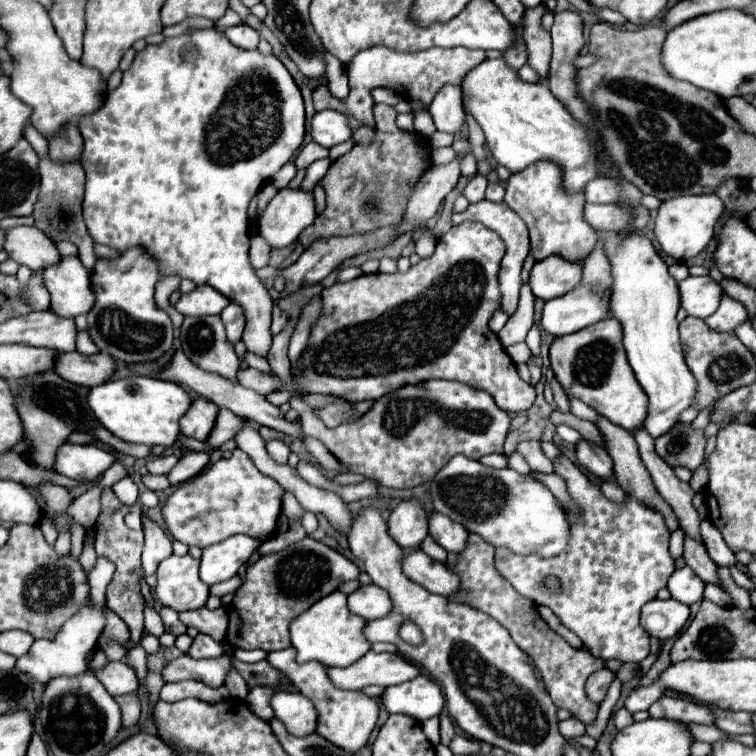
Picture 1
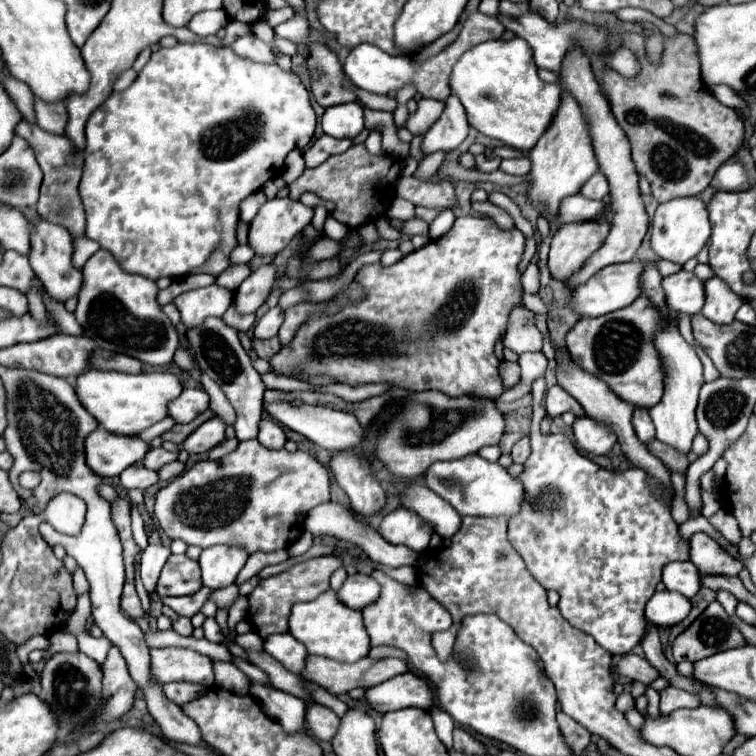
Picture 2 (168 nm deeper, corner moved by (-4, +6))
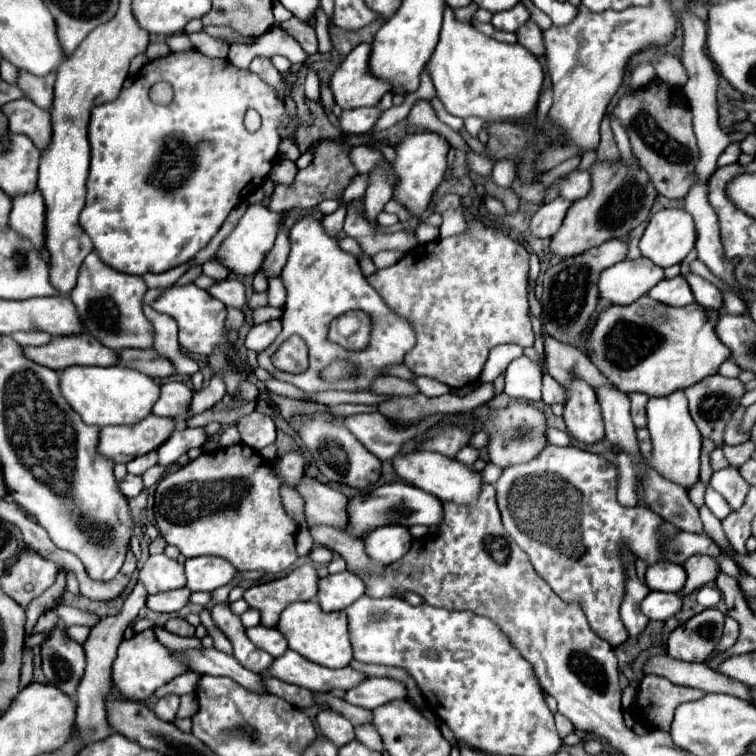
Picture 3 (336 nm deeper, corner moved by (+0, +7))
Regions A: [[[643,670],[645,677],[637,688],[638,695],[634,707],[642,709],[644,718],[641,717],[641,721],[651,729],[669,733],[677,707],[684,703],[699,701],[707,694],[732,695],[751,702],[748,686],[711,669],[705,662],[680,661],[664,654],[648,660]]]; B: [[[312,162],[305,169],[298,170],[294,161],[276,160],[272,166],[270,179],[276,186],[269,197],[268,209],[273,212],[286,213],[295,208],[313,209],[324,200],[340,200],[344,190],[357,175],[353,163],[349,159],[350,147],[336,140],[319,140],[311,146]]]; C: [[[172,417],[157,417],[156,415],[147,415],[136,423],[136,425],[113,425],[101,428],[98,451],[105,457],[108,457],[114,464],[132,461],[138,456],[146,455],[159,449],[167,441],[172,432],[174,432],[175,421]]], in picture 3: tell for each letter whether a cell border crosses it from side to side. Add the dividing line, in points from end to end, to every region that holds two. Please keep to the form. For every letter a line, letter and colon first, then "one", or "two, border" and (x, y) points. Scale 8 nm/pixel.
A: two, border (645, 674), (660, 674), (675, 684), (700, 688), (707, 693)
B: two, border (299, 170), (291, 184), (276, 184)
C: one

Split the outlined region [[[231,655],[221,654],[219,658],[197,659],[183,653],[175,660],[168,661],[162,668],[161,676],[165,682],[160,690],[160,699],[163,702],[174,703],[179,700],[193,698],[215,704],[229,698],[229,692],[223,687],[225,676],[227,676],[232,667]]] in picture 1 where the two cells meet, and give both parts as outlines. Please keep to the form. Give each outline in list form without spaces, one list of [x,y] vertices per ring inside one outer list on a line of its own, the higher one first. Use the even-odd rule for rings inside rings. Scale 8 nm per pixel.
[[[183,653],[179,658],[165,664],[161,672],[162,680],[165,683],[194,680],[207,687],[223,687],[225,676],[232,667],[230,656],[223,653],[219,658],[197,659]]]
[[[194,680],[165,683],[159,694],[163,702],[169,703],[193,698],[215,704],[229,698],[229,692],[226,687],[207,687],[204,683]]]

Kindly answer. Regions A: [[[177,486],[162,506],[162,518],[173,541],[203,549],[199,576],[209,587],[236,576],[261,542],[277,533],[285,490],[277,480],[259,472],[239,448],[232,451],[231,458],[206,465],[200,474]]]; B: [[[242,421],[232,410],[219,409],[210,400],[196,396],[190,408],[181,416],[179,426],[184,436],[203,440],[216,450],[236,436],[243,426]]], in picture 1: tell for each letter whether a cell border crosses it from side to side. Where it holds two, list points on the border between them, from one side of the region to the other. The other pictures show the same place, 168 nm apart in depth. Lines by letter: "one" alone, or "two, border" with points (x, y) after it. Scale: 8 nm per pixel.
A: two, border (260, 542), (250, 535), (235, 534), (203, 549)
B: two, border (219, 409), (215, 422), (207, 438), (204, 440)

